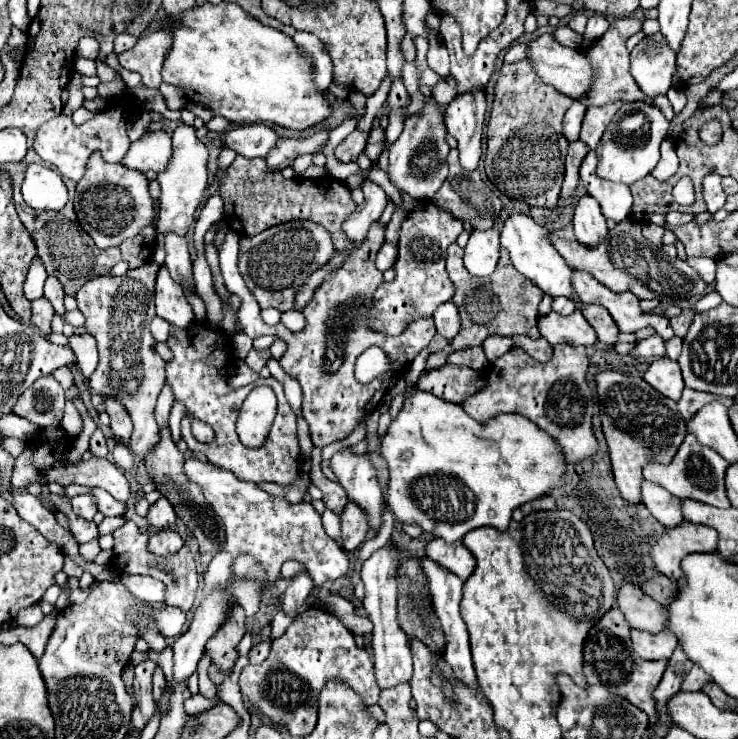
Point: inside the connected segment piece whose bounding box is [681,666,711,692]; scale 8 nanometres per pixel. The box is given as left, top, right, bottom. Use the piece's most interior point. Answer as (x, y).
(696, 678)

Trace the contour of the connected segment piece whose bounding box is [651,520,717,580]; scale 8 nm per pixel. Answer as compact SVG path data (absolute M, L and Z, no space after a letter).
M683 520L673 528L665 528L661 538L651 546L651 560L655 568L677 580L681 574L681 560L691 552L715 552L717 550L717 532L703 524L693 524Z

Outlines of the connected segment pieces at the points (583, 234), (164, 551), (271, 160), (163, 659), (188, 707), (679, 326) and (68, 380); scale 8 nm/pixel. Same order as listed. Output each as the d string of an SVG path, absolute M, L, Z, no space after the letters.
M585 194L579 198L573 212L573 228L577 242L585 246L595 246L607 236L605 216L601 214L601 206L593 196Z
M173 530L153 532L149 538L149 552L155 556L173 556L183 546L183 540Z
M319 128L309 138L289 138L289 140L279 142L275 146L275 152L271 152L271 156L265 158L267 168L269 170L283 170L283 168L291 166L297 156L319 152L327 144L329 132L331 132L331 128Z
M167 646L159 656L151 650L151 652L147 652L147 658L151 658L153 662L159 662L161 664L161 668L165 670L165 676L167 676L167 681L173 683L173 676L171 676L171 668L173 668L173 650Z
M198 693L184 701L184 709L188 715L198 714L199 712L208 710L219 702L222 702L222 700L218 696L215 696L212 699L207 699Z
M683 310L683 314L681 316L675 316L675 318L671 318L669 320L669 324L671 324L671 328L673 328L673 332L677 334L677 336L685 336L687 334L687 328L691 326L691 320L693 320L693 312L691 310Z
M61 368L61 370L55 370L53 372L53 376L57 378L57 382L65 388L65 390L69 390L73 384L75 384L75 380L73 380L73 372L69 370L69 368Z

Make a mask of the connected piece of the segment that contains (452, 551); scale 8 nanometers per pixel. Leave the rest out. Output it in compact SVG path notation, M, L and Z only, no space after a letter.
M431 540L425 546L425 556L443 568L449 568L461 580L467 580L475 570L473 554L459 542L459 544L443 544L443 540Z

